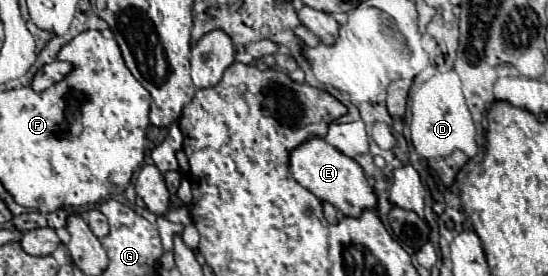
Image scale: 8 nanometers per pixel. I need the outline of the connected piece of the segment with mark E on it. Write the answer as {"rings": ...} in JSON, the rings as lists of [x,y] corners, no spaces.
{"rings":[[[311,136],[291,152],[291,174],[319,200],[331,202],[335,208],[339,208],[341,214],[361,214],[363,210],[377,206],[375,192],[369,186],[363,168],[353,158],[333,148],[325,138]]]}

